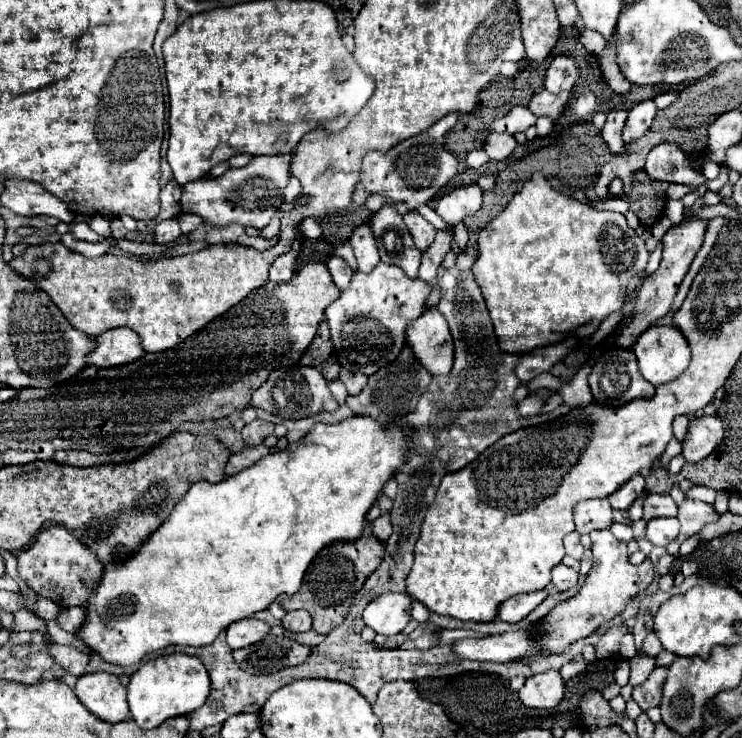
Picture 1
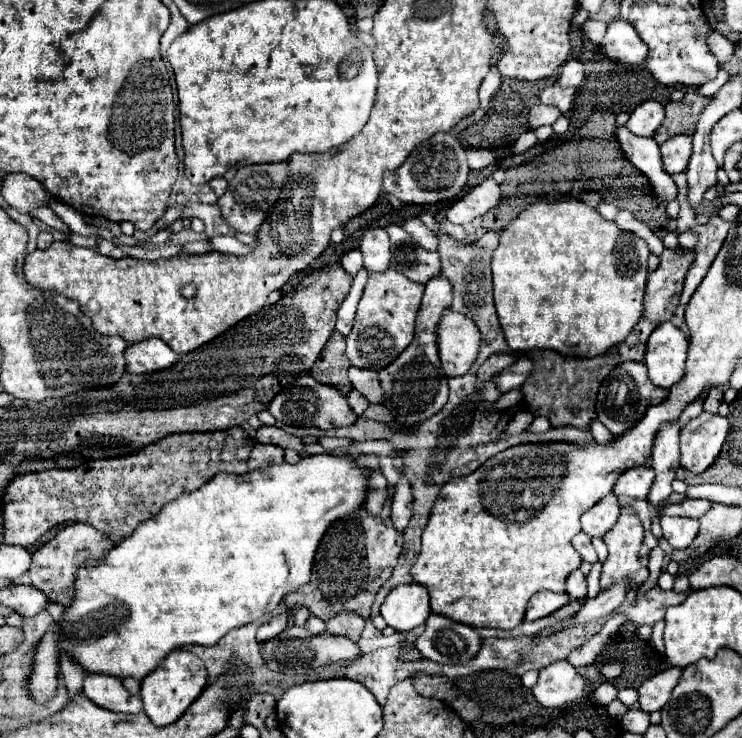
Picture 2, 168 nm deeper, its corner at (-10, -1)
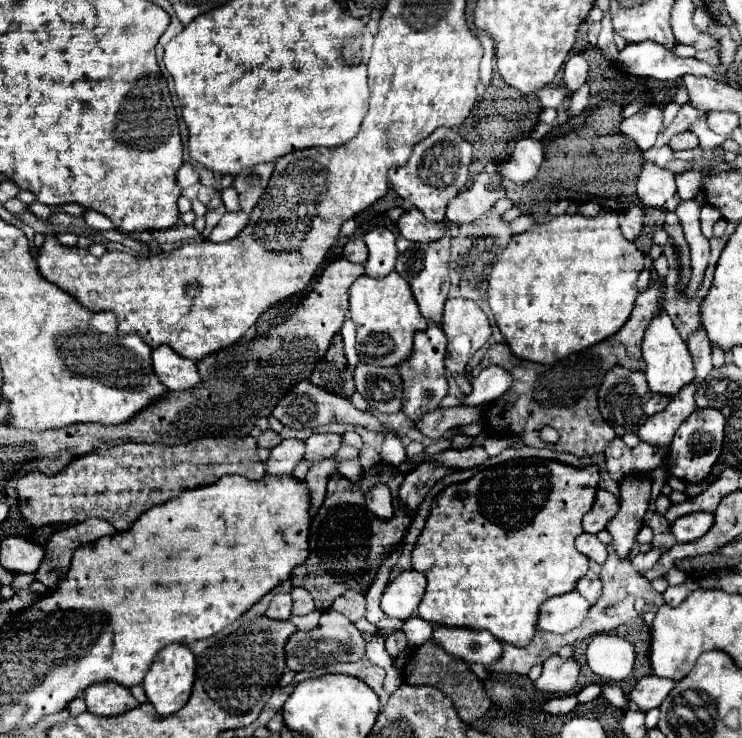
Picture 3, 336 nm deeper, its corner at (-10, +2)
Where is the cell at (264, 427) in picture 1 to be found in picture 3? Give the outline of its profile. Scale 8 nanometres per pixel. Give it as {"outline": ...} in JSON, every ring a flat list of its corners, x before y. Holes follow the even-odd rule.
{"outline":[[266,429,266,431,262,431,262,435,258,437,258,445,260,447,266,447,266,449,270,449,272,445,278,445,282,441,282,437,280,437,280,433,276,433,274,429]]}

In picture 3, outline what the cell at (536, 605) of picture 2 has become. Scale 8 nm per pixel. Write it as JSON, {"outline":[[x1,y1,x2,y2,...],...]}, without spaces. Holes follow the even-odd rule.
{"outline":[[576,591,548,597,540,607,536,627,552,633,566,633,584,621,588,609,590,603,584,601]]}

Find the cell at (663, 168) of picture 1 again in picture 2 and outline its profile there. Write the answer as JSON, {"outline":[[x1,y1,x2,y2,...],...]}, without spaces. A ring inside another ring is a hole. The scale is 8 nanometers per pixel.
{"outline":[[674,136,670,140,666,140,660,146,662,152,662,162,668,174,680,174,684,172,688,160,690,160,690,152,692,152,692,136]]}

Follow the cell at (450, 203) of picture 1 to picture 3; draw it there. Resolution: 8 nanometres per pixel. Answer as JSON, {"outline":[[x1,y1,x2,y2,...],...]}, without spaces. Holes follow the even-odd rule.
{"outline":[[480,173,470,189,462,191,448,203,446,217,454,223,470,223,486,213,502,197,506,197,502,179,498,175]]}

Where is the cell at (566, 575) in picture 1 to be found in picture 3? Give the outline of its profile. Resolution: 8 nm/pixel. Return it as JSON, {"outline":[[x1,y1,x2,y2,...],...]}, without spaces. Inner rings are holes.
{"outline":[[588,571,582,579,576,581,576,591,578,591,588,603,596,603,596,599,600,597,600,591,602,591,600,577,598,577,594,571]]}

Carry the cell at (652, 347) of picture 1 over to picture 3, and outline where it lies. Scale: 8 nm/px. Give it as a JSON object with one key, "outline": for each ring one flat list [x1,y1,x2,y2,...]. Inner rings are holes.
{"outline":[[660,311,648,325,642,341,642,355,646,361,646,379,652,393,664,393,664,395,676,395,688,381,694,377,694,365,688,351,688,345,680,337,678,329,674,327,672,319,666,311]]}

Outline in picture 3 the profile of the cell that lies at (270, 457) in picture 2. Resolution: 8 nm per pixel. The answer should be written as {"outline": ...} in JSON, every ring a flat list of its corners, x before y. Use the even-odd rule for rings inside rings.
{"outline":[[286,439,270,449,268,461,264,463,268,475,290,475,296,463,304,457,304,441]]}

